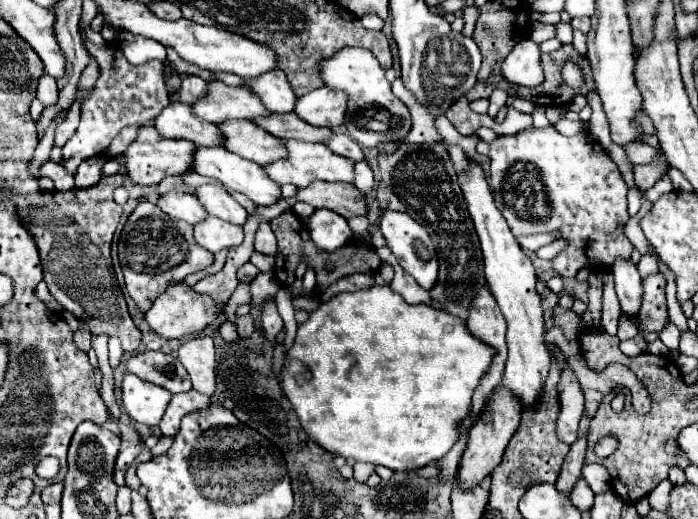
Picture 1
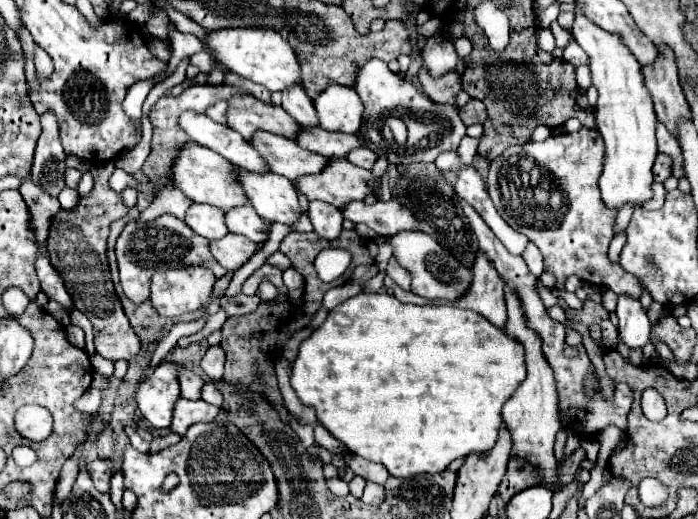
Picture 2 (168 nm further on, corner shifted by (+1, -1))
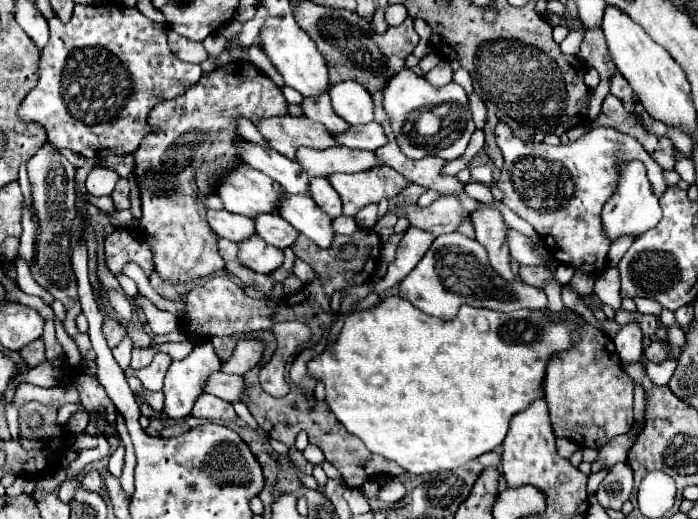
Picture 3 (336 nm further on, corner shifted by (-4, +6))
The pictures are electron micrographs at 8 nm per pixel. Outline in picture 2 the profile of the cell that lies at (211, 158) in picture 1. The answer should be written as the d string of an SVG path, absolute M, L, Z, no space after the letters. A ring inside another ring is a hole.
M238 169L238 179L244 183L244 191L256 209L270 223L284 223L292 227L304 209L298 203L296 187L276 173L254 175L246 169Z

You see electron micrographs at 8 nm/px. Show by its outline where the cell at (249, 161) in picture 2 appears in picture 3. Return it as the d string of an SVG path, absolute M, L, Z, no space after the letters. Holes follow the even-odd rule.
M243 138L235 140L235 148L239 150L245 164L249 164L249 166L265 172L273 180L277 180L285 192L289 192L289 194L307 194L309 192L307 174L295 160L283 158L283 154L279 154L277 150L271 150L261 144L253 144Z

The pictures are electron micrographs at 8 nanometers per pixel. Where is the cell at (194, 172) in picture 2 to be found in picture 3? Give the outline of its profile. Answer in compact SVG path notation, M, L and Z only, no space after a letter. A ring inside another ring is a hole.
M241 162L219 178L215 194L223 200L225 210L253 218L259 212L275 212L281 186L261 170Z

